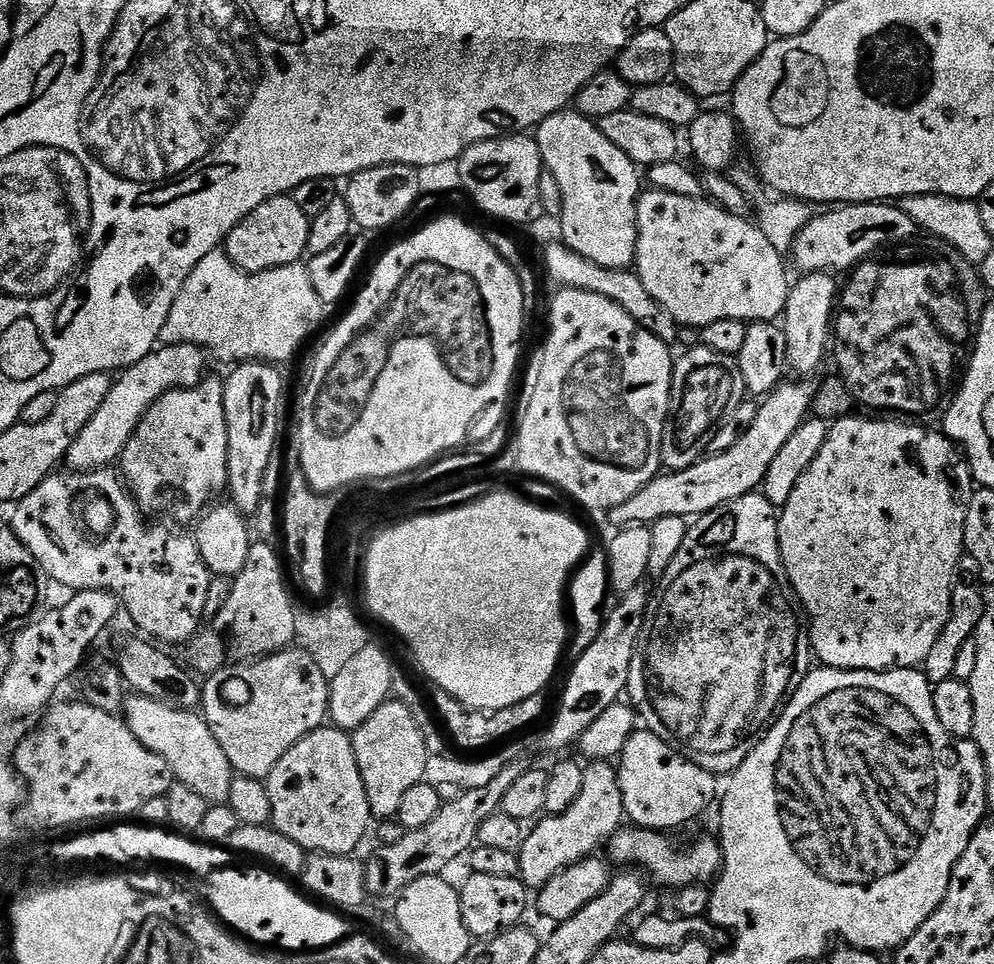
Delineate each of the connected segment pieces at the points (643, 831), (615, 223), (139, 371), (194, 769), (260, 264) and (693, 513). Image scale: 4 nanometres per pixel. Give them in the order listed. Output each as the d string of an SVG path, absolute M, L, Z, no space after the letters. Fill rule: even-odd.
M635 826L621 827L606 844L608 848L607 859L613 865L635 866L643 870L656 884L661 884L664 888L679 890L691 884L708 884L715 881L720 874L720 869L724 862L724 854L720 850L719 843L712 840L696 840L692 848L679 848L672 840L667 840L665 833L660 830L650 828L638 828ZM632 864L637 864L632 865ZM640 867L640 868L639 868ZM648 872L649 873L648 873Z
M565 110L558 114L550 114L537 124L534 129L534 139L538 150L544 159L544 167L558 182L558 190L562 190L562 210L558 217L562 242L571 252L576 252L582 258L607 268L631 269L636 263L636 243L638 242L638 226L636 225L636 202L642 191L642 176L637 164L606 134L602 134L599 123L587 120L581 112Z
M166 344L153 348L146 358L142 358L142 362L134 362L134 366L123 369L106 394L106 402L98 406L98 414L94 414L94 418L86 422L82 434L74 438L74 446L70 446L66 457L67 467L73 472L97 472L100 468L115 465L152 403L173 388L196 387L205 379L207 359L209 357L204 349L197 344Z
M132 694L125 699L122 716L134 738L138 738L142 746L158 753L168 763L173 777L179 783L190 786L190 790L198 790L198 794L202 794L209 805L227 801L232 789L234 769L221 744L214 738L212 728L199 713L172 708L145 696Z
M289 194L270 198L262 202L258 210L250 210L250 214L246 214L246 218L242 218L242 222L230 230L222 248L244 272L265 272L278 266L301 263L308 251L309 238L310 218L302 214L302 209Z
M782 382L759 401L756 417L750 430L746 430L742 438L738 438L738 442L730 446L730 450L705 455L699 462L691 464L689 468L681 472L668 472L656 476L646 486L642 486L642 490L638 490L634 498L626 498L622 506L611 509L610 516L616 526L650 526L658 522L658 518L670 518L671 516L699 518L734 498L753 495L763 485L766 470L770 470L770 462L774 462L778 450L782 450L784 443L794 435L794 430L798 430L798 426L802 426L804 420L809 419L812 411L813 385L808 382L788 383Z

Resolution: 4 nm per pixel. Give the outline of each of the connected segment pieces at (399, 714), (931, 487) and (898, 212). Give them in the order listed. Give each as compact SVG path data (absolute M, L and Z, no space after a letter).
M389 698L359 729L351 733L351 737L373 817L399 817L402 797L412 787L425 783L424 775L430 755L414 714L397 698Z
M840 420L829 427L826 446L822 446L818 458L810 462L810 470L798 478L798 486L794 486L790 502L786 502L778 516L780 557L792 589L796 591L797 601L802 605L815 659L823 667L843 668L850 672L890 672L893 668L919 669L923 665L926 654L930 654L934 642L938 642L938 634L942 634L942 626L946 626L950 618L954 581L958 576L960 558L965 555L966 510L972 501L973 491L972 469L968 467L961 449L943 431L928 429L927 432L921 432L899 425L866 424L859 421L843 423Z
M892 202L846 204L825 212L828 212L825 216L813 215L807 226L798 234L792 247L790 260L801 268L801 273L847 273L855 269L861 260L869 259L889 246L899 246L911 241L918 232L915 222Z

